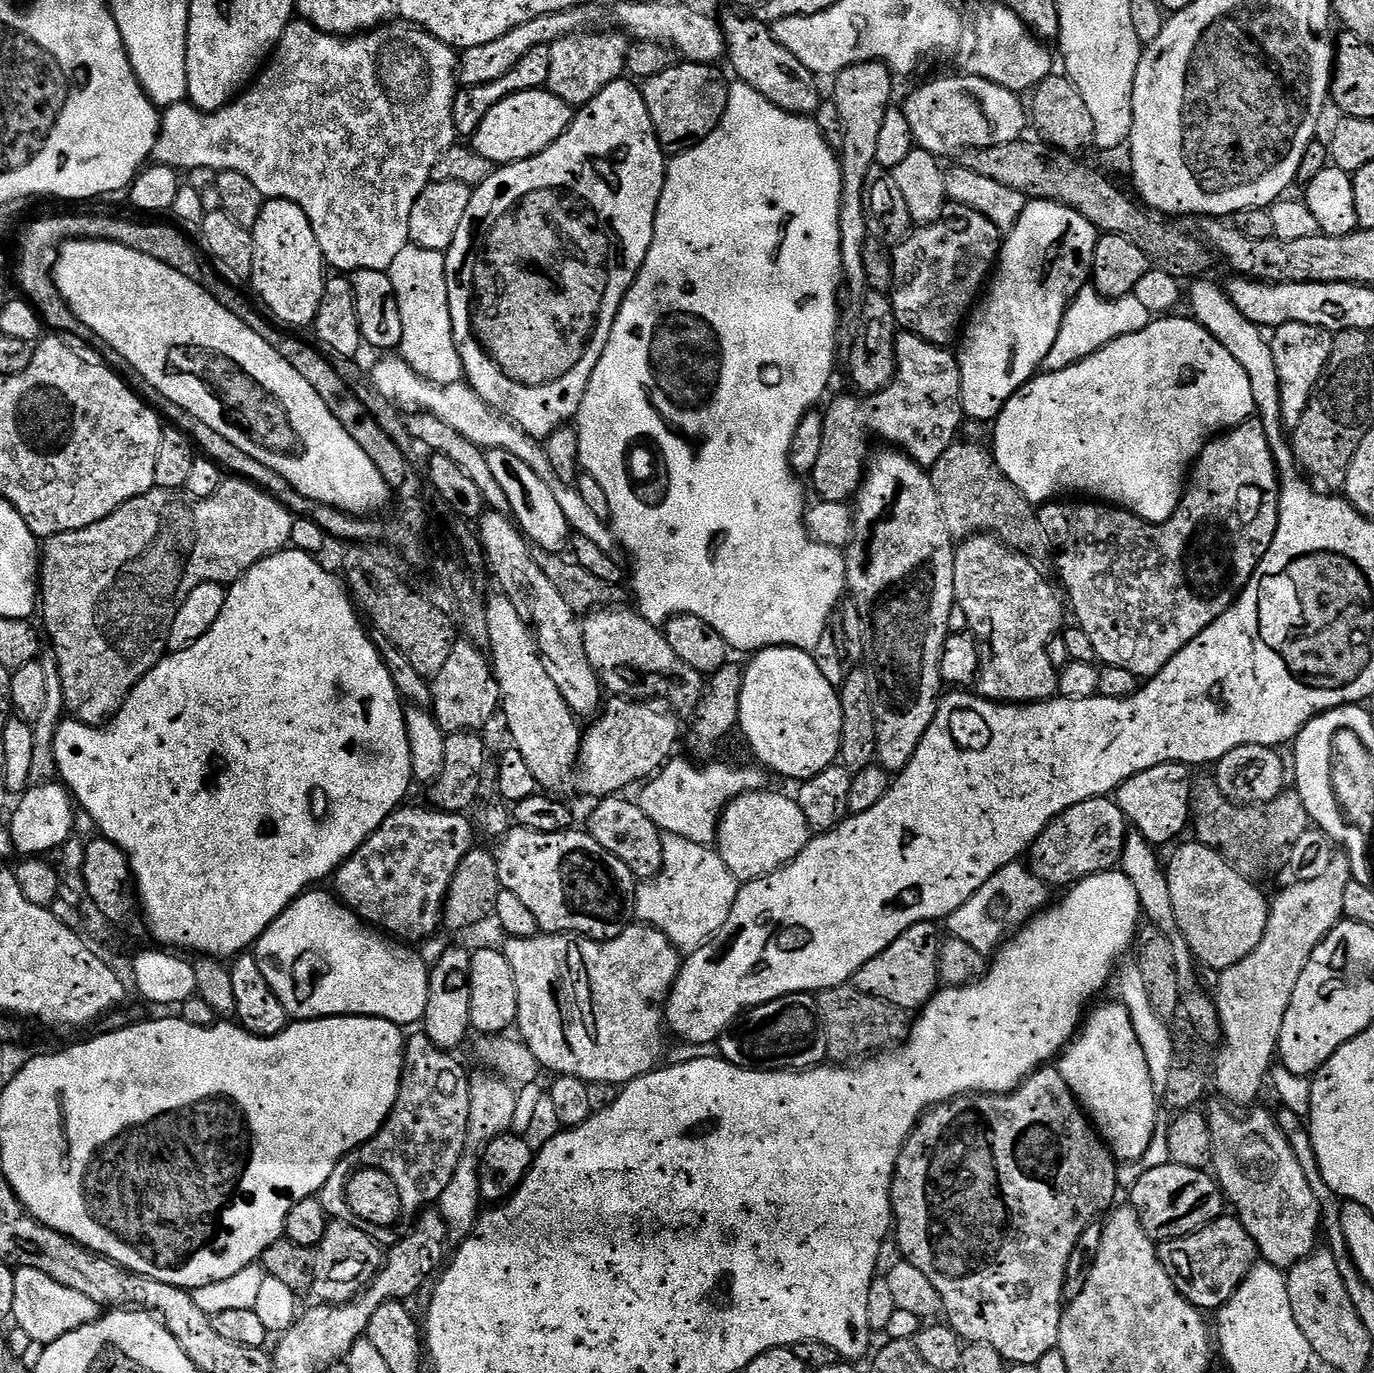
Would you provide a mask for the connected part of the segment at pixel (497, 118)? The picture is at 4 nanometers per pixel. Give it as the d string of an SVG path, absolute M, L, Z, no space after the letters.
M547 90L534 92L515 92L507 96L486 118L482 118L482 126L470 137L471 147L475 148L482 158L490 158L494 166L513 164L538 155L546 150L572 124L573 105L562 102Z

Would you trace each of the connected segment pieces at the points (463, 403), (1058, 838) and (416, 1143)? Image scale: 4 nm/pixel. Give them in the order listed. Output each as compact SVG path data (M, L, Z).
M388 354L385 356L388 357L378 361L373 368L370 368L370 375L374 386L378 386L380 393L391 404L404 410L409 408L407 411L412 414L431 412L433 416L442 418L442 422L446 422L446 426L454 426L454 430L458 430L458 434L462 434L462 438L470 438L470 442L474 442L482 449L497 448L498 450L510 450L510 454L518 454L518 458L522 458L522 462L526 462L526 466L530 466L530 470L534 470L534 474L538 474L538 478L542 478L542 482L546 482L546 486L550 486L550 494L554 494L562 514L566 514L569 529L575 535L590 538L590 542L602 546L602 550L607 552L615 553L617 551L618 545L611 527L605 520L598 518L598 514L593 514L590 511L585 499L582 498L582 494L575 486L558 478L558 474L554 474L554 466L550 464L544 444L537 437L526 434L514 421L507 420L503 414L490 407L472 389L471 384L467 382L435 384L419 376L399 355Z
M1095 796L1083 800L1070 806L1070 810L1062 810L1062 814L1055 816L1046 830L1038 834L1026 853L1026 867L1053 889L1067 889L1088 876L1113 871L1122 858L1122 846L1129 831L1129 822L1115 799Z
M416 1030L413 1036L407 1037L404 1045L404 1073L400 1079L400 1089L398 1090L398 1098L394 1102L394 1110L390 1110L382 1130L378 1130L378 1134L374 1134L374 1138L370 1138L370 1142L358 1146L353 1152L340 1159L338 1166L334 1166L334 1174L330 1174L326 1186L318 1194L322 1206L333 1221L349 1223L350 1226L364 1231L370 1238L379 1241L381 1245L391 1246L398 1241L405 1229L416 1220L421 1212L439 1201L442 1190L446 1190L446 1186L450 1186L450 1178L454 1178L454 1170L458 1170L458 1162L464 1157L466 1149L469 1147L468 1119L470 1118L471 1100L469 1092L470 1072L467 1072L452 1056L455 1055L451 1051L439 1048L434 1042L430 1042L430 1038L425 1036L423 1031Z

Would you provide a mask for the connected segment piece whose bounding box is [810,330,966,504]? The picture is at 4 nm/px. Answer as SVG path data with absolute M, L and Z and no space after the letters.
M900 330L896 333L896 373L891 384L887 384L881 392L851 395L840 396L829 408L823 409L822 454L818 454L818 462L810 474L810 480L816 487L817 497L826 502L842 504L860 491L866 475L866 465L870 460L868 443L871 442L872 436L885 440L888 443L885 445L903 452L921 468L931 470L942 454L945 454L952 444L957 443L960 423L965 423L966 420L962 406L962 382L957 353L947 347L926 342L913 332Z

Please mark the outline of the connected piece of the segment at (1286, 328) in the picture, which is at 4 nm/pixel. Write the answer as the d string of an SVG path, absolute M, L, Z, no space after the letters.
M1290 322L1271 333L1270 343L1274 354L1274 366L1280 379L1280 418L1284 427L1294 430L1302 422L1302 414L1312 397L1314 386L1330 362L1333 333L1318 326L1306 326L1306 322Z

